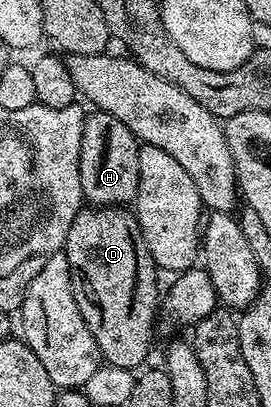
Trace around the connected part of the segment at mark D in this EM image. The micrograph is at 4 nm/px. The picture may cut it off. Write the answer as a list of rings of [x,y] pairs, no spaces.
[[[124,207],[81,208],[70,227],[70,233],[66,235],[62,251],[66,255],[66,263],[70,263],[74,303],[78,303],[78,311],[82,311],[86,327],[90,327],[90,335],[94,335],[94,343],[98,343],[101,358],[114,367],[139,370],[152,349],[152,324],[156,321],[156,313],[158,317],[162,285],[160,289],[156,282],[158,270],[136,222],[135,212]]]

